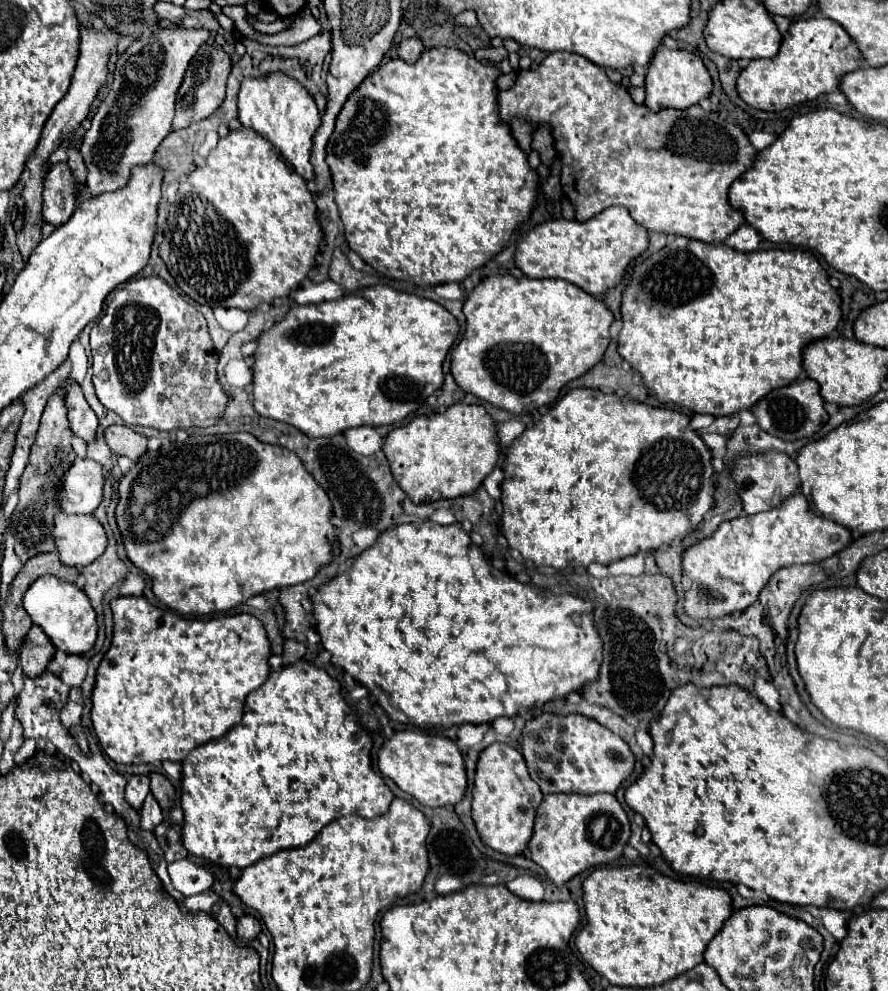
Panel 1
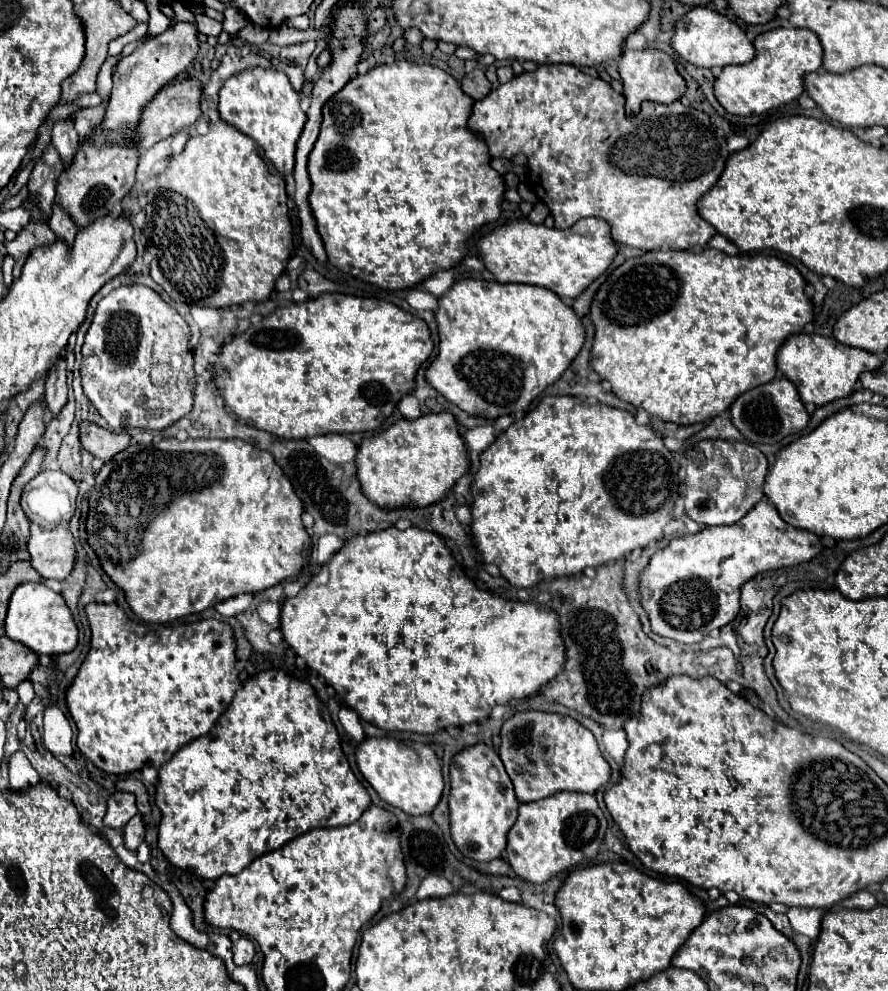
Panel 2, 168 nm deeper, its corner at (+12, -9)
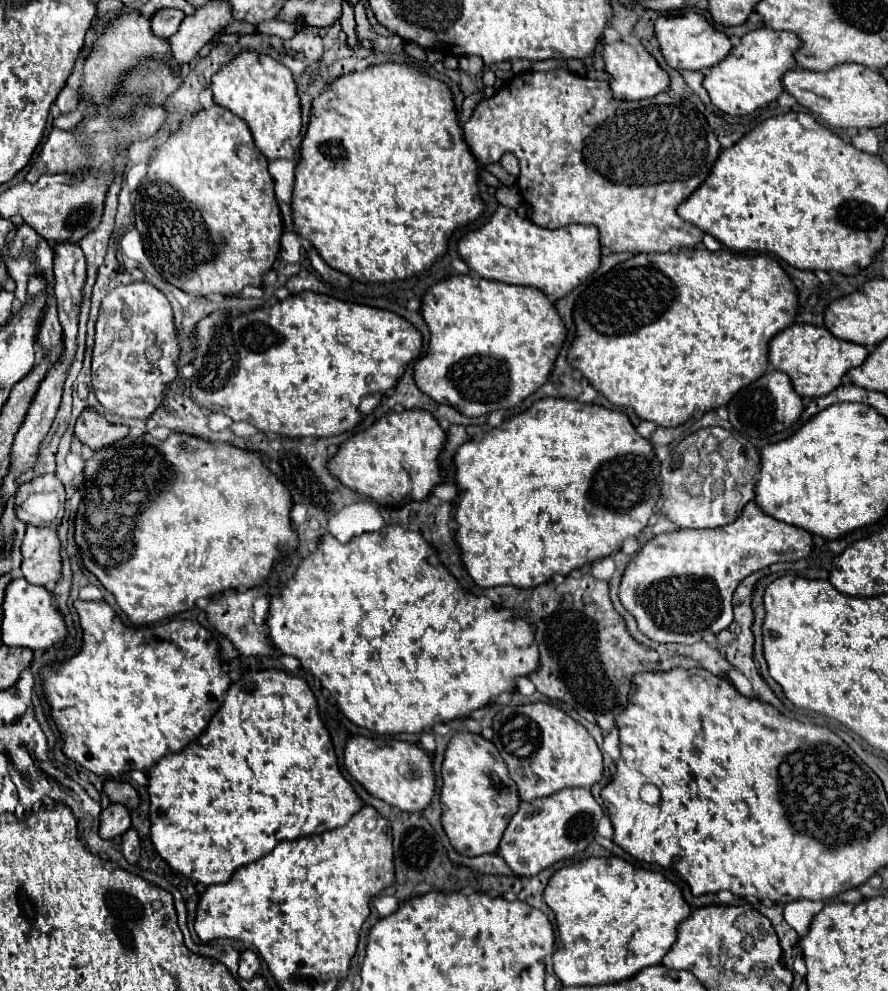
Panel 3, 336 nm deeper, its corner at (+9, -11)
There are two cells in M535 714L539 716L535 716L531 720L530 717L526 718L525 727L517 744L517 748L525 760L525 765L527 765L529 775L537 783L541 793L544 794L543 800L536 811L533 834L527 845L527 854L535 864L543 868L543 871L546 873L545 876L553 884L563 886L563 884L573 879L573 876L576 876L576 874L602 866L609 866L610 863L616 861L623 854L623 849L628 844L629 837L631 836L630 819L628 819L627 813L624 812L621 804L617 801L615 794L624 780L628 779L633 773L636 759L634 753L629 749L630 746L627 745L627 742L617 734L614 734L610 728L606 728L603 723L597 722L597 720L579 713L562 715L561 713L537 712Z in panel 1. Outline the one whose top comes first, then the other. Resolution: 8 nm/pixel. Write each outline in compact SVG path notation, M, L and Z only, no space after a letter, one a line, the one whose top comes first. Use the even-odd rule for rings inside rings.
M537 712L535 718L527 717L517 744L529 775L541 793L593 793L616 794L624 780L633 773L635 755L627 742L603 723L583 714Z
M613 794L544 795L536 811L527 854L535 864L543 868L545 876L553 884L563 886L576 874L609 866L623 854L631 836L630 819L627 816Z

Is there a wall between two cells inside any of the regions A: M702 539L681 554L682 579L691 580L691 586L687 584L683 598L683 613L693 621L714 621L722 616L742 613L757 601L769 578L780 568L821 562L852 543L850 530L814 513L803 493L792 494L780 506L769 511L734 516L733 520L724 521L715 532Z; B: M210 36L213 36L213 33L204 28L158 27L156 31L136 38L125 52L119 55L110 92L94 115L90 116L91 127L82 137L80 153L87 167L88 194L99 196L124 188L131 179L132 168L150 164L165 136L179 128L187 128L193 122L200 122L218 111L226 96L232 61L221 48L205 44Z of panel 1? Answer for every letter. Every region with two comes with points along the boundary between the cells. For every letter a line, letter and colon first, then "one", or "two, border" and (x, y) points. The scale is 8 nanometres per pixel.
A: one
B: two, border (204, 43), (190, 59), (176, 92), (174, 113), (171, 121), (172, 130)

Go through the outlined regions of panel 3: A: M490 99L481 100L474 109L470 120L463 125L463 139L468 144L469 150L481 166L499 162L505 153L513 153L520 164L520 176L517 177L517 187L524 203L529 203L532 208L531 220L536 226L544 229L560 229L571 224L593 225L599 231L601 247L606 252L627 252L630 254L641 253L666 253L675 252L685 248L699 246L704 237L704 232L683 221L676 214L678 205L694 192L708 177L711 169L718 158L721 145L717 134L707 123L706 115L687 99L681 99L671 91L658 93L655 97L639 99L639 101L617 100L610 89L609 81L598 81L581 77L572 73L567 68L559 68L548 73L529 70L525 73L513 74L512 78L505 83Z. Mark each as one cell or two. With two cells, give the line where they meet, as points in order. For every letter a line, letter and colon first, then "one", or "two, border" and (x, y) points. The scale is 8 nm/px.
A: one

